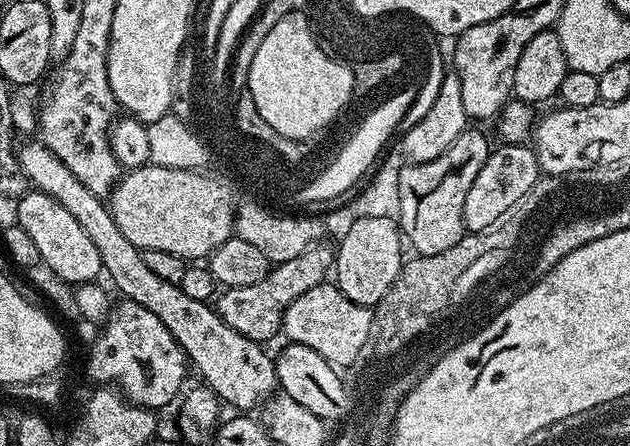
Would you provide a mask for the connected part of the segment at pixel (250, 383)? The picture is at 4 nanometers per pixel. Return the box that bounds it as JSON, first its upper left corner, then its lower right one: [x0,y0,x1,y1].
[18,139,276,411]

